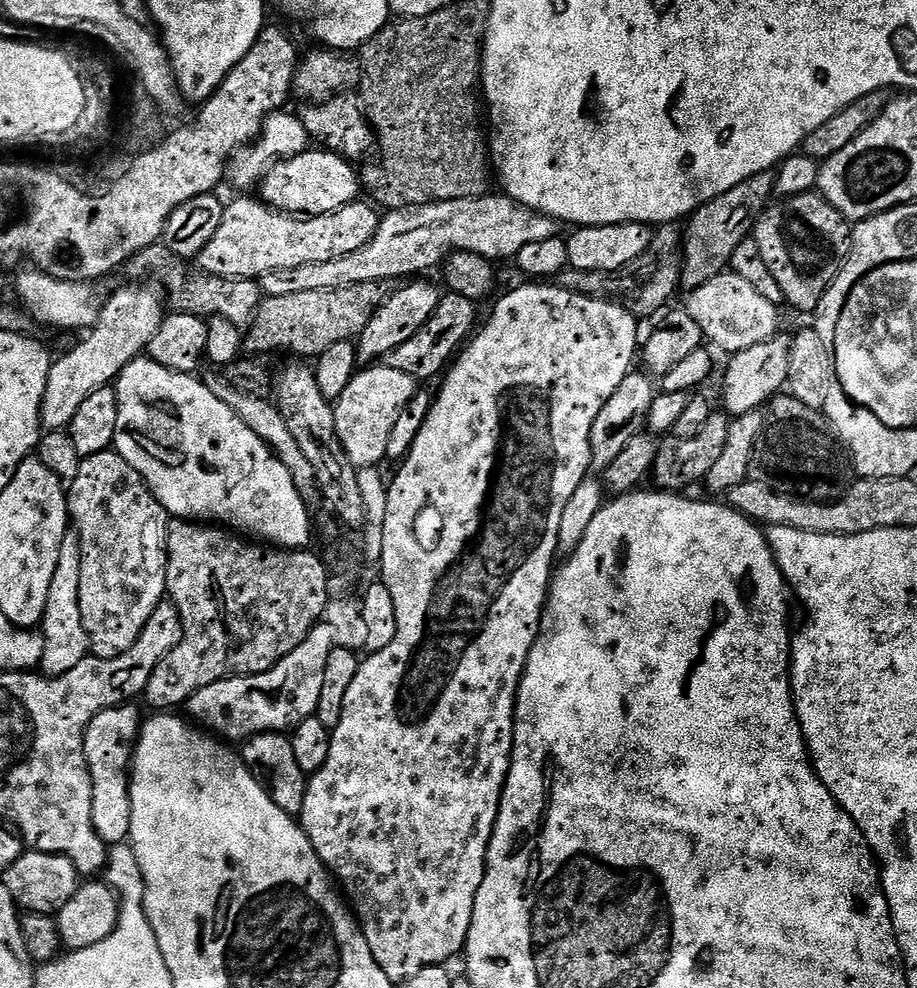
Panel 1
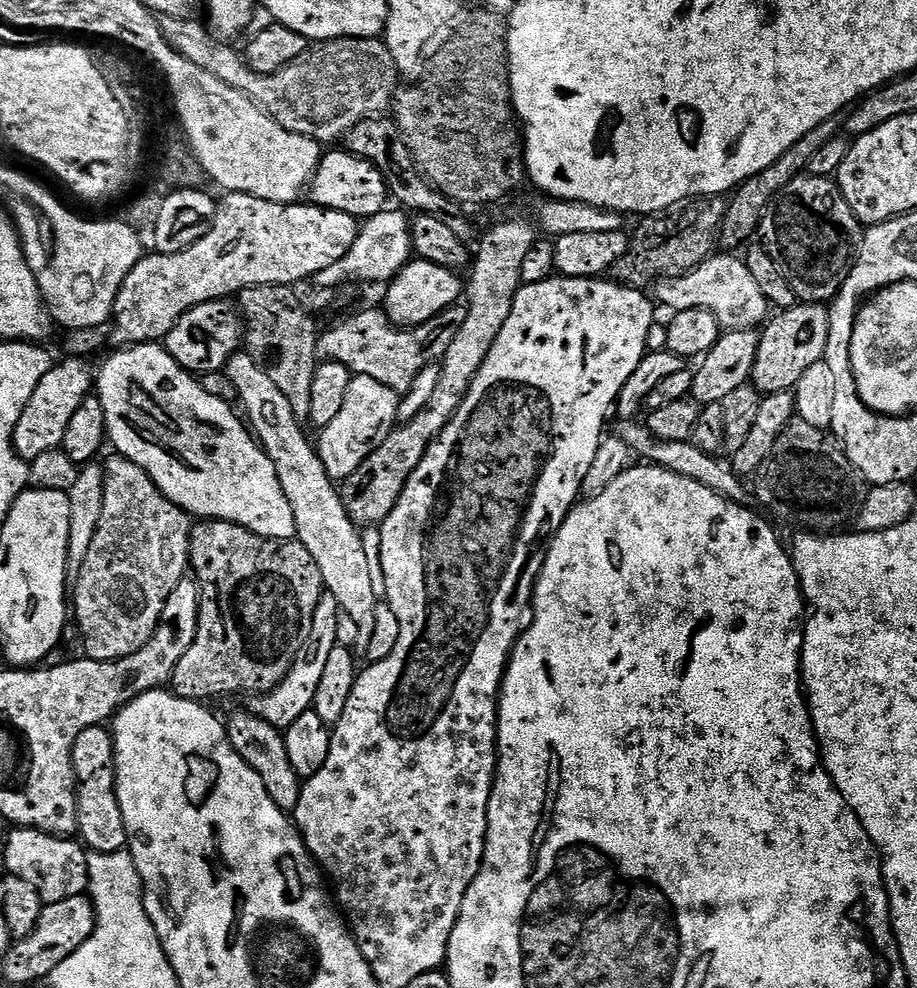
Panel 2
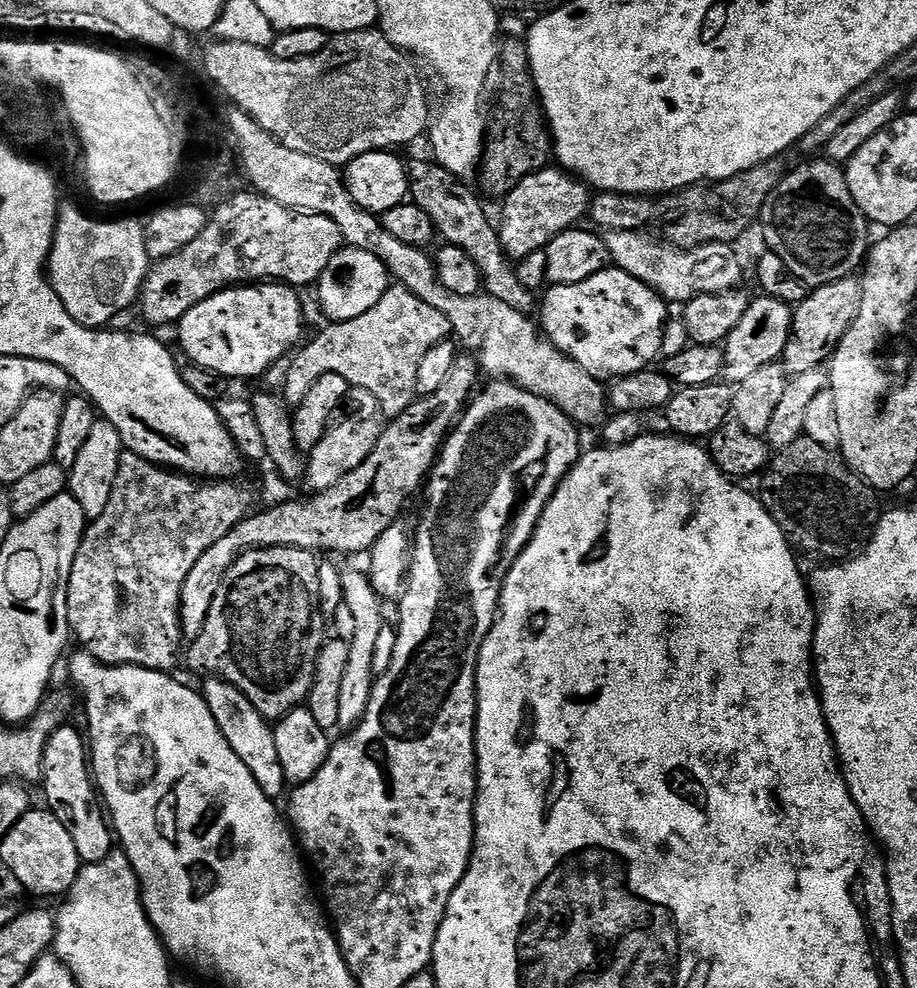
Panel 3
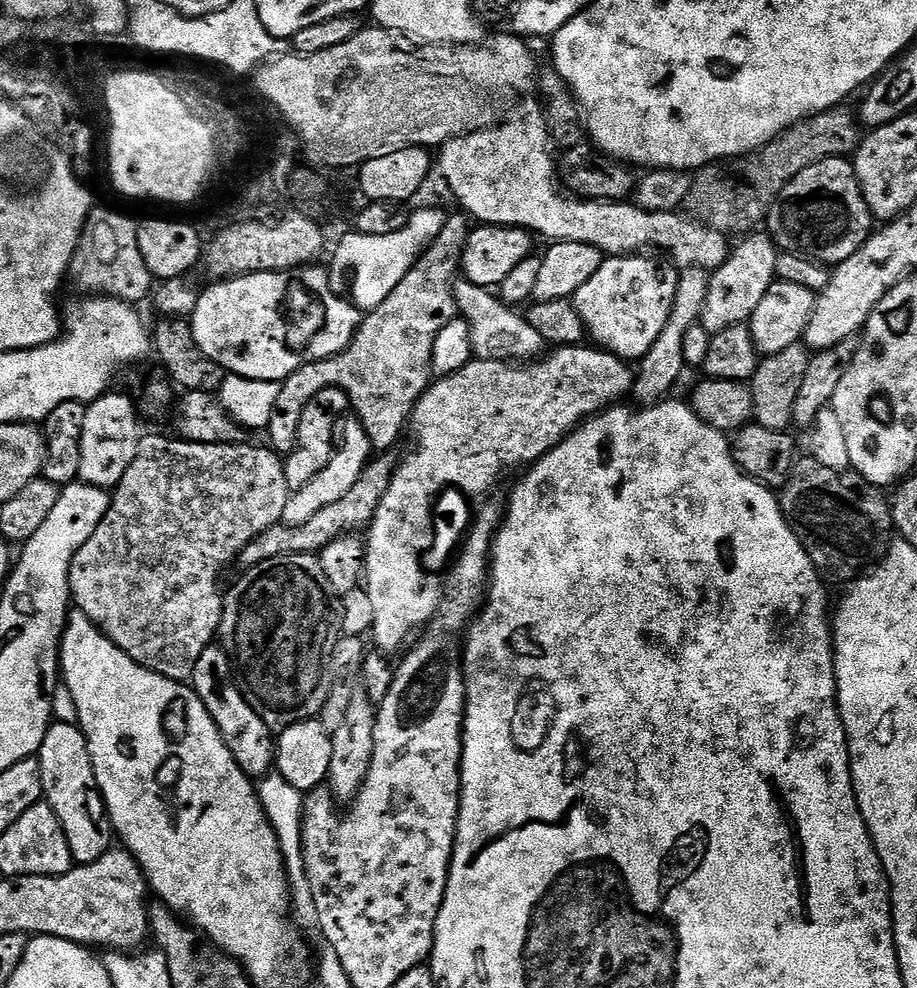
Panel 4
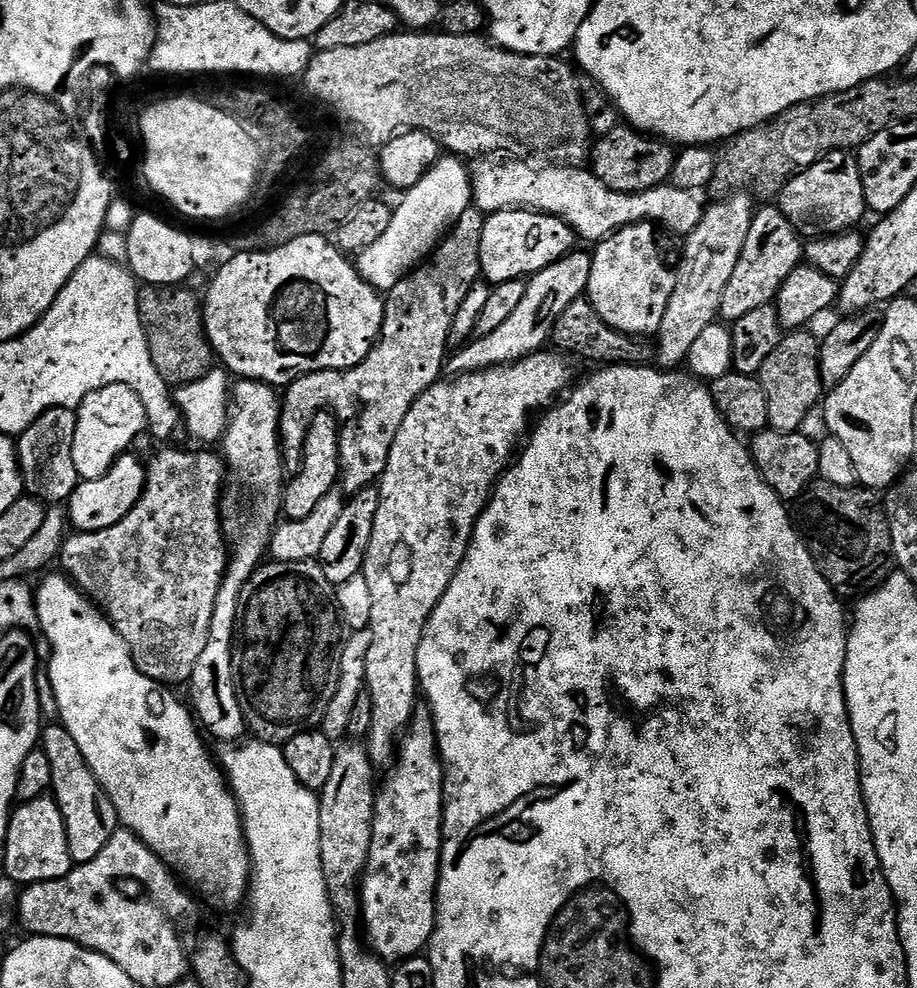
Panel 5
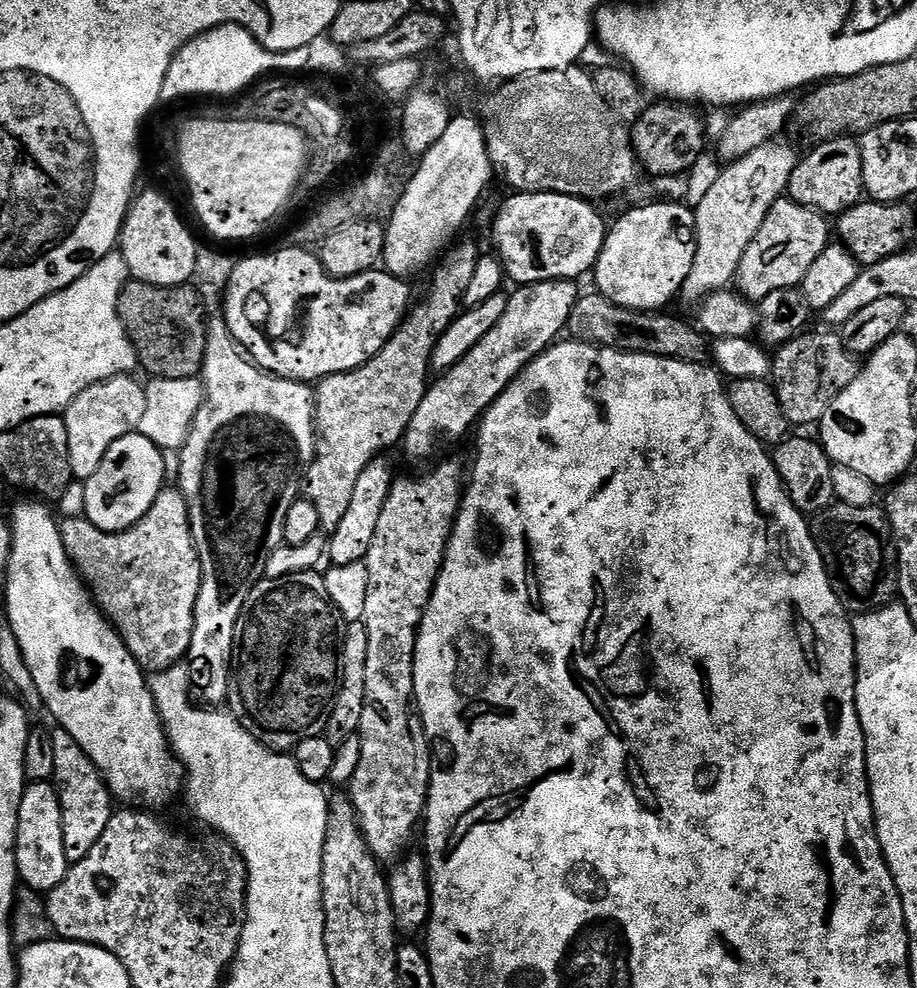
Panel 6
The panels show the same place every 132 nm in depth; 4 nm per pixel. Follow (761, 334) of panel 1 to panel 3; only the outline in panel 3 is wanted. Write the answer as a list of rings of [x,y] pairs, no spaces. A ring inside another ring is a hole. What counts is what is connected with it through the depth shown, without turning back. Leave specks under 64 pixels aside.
[[[607,233],[608,255],[615,267],[650,286],[665,301],[687,302],[695,296],[715,296],[718,292],[731,292],[739,285],[736,283],[740,280],[740,260],[732,253],[732,244],[703,244],[697,248],[677,250],[644,235],[648,234]]]

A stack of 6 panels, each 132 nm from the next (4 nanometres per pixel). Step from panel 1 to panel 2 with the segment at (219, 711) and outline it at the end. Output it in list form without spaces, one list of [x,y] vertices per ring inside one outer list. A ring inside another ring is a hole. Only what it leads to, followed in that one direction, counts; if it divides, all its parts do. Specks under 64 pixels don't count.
[[[329,594],[321,596],[314,610],[314,622],[310,626],[310,634],[306,634],[306,642],[302,642],[302,650],[298,650],[286,678],[282,678],[282,682],[278,682],[274,690],[253,695],[249,699],[252,701],[246,704],[247,711],[253,712],[258,718],[270,722],[270,726],[281,730],[287,730],[294,722],[294,718],[302,718],[302,714],[309,712],[313,707],[318,682],[325,672],[326,661],[337,645],[340,613],[341,609],[336,598]]]

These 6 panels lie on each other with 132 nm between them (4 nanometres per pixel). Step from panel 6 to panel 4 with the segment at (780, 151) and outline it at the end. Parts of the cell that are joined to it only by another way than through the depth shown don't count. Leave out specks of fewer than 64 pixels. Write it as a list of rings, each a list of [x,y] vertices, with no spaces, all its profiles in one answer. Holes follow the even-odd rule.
[[[700,266],[685,268],[679,273],[676,281],[676,297],[670,318],[667,319],[666,326],[663,327],[657,341],[639,361],[630,393],[631,399],[634,398],[635,400],[633,401],[635,405],[652,407],[661,402],[671,393],[669,391],[675,386],[683,370],[686,370],[684,355],[682,354],[682,341],[690,326],[699,321],[702,306],[706,302],[709,279],[709,273]]]

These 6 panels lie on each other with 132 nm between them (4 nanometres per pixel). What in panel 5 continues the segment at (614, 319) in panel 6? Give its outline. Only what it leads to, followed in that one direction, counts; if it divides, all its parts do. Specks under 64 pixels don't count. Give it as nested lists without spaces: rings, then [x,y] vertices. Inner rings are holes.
[[[586,298],[570,302],[564,313],[556,320],[550,337],[551,343],[561,353],[573,352],[584,360],[597,360],[597,365],[609,364],[638,364],[648,366],[657,359],[657,345],[651,339],[641,339],[639,336],[631,336],[622,330],[614,330],[602,318],[598,318],[598,310]]]

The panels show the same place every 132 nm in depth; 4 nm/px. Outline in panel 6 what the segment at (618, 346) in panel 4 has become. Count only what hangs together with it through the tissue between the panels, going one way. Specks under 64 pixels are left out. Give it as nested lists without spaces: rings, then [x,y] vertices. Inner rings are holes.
[[[644,204],[624,212],[616,221],[611,221],[608,236],[604,239],[602,254],[594,269],[595,291],[605,296],[611,304],[629,308],[635,312],[659,312],[669,307],[675,296],[681,295],[686,274],[694,266],[696,249],[696,214],[688,204]]]

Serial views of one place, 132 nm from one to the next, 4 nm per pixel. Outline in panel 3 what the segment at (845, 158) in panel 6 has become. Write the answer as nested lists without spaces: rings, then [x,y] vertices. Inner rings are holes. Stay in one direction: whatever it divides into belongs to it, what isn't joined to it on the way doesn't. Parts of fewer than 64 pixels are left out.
[[[812,158],[800,163],[804,164],[798,165],[793,172],[791,169],[780,181],[779,186],[772,191],[770,198],[766,198],[760,211],[758,228],[764,231],[764,240],[768,243],[767,251],[773,252],[782,260],[788,275],[813,290],[845,280],[865,263],[870,251],[870,221],[854,202],[841,165],[823,158]]]

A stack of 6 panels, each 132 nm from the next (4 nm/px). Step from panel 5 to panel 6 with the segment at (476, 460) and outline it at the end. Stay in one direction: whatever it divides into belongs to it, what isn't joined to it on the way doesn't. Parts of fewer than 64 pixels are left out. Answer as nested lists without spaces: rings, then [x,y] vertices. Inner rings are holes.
[[[444,460],[433,472],[424,472],[421,476],[397,479],[390,490],[390,498],[386,498],[382,506],[382,518],[378,518],[374,542],[370,542],[366,561],[370,570],[370,590],[366,590],[363,618],[370,638],[370,650],[366,654],[366,702],[358,733],[362,742],[362,758],[358,758],[358,770],[354,770],[350,795],[362,834],[381,862],[396,862],[405,855],[404,847],[411,842],[412,831],[415,828],[417,831],[426,811],[428,784],[432,781],[432,749],[414,703],[416,634],[444,561],[452,523],[460,509],[465,487],[466,472],[460,469],[456,460]]]

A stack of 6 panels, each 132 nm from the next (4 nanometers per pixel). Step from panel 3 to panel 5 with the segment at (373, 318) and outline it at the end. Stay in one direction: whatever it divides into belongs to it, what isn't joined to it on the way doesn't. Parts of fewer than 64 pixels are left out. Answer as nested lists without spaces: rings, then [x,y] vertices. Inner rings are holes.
[[[475,206],[462,210],[462,218],[456,220],[444,239],[436,245],[435,252],[423,264],[413,268],[407,276],[403,276],[386,293],[380,336],[362,363],[346,369],[345,372],[308,372],[287,385],[285,392],[288,393],[283,393],[280,406],[280,449],[284,455],[284,463],[289,469],[295,470],[300,466],[300,459],[304,457],[306,434],[310,430],[314,414],[327,410],[335,414],[336,421],[340,424],[339,487],[345,493],[351,494],[379,481],[390,458],[390,446],[394,446],[394,438],[398,438],[398,426],[402,426],[402,418],[410,414],[410,406],[414,406],[420,395],[441,379],[445,371],[446,357],[450,352],[448,339],[452,333],[454,314],[458,314],[462,298],[470,294],[470,290],[482,276],[480,251],[485,219],[486,213]]]

